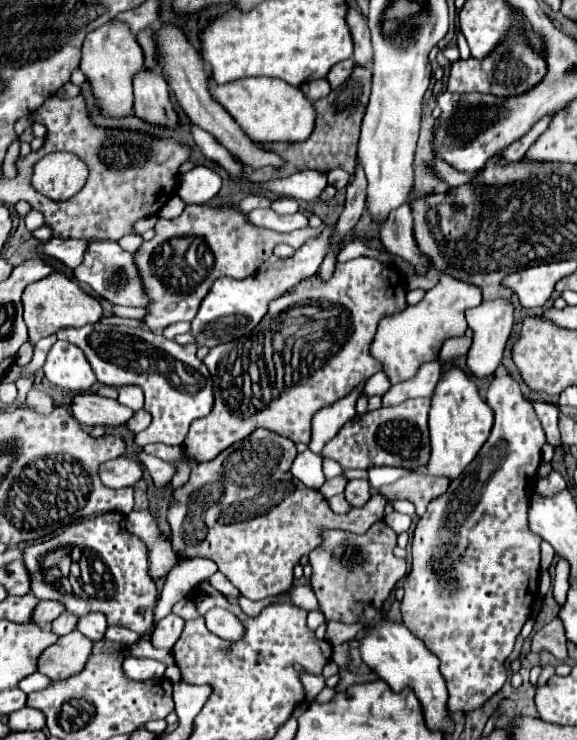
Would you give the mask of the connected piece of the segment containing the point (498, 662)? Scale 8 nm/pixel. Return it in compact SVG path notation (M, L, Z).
M500 366L496 370L494 380L490 382L490 388L488 388L486 402L488 402L488 406L494 412L492 434L486 440L486 444L482 446L482 450L478 452L478 456L474 458L474 462L470 462L470 466L458 476L458 480L454 478L450 482L446 494L442 494L442 498L436 498L434 502L430 502L426 514L418 520L418 526L414 530L414 540L412 540L412 572L404 580L404 598L402 598L402 620L404 620L404 626L416 638L420 638L424 642L424 646L432 654L438 656L440 674L444 676L446 686L448 686L448 694L450 694L450 698L448 698L450 712L474 710L474 708L482 706L492 694L496 694L504 686L504 682L506 682L504 662L506 662L506 658L510 656L510 652L514 648L514 640L520 634L522 624L530 618L532 604L534 604L534 600L538 596L538 574L540 574L538 570L540 570L540 542L542 542L542 538L538 534L534 534L530 530L530 526L528 526L528 506L530 506L530 498L534 494L536 480L538 480L536 472L538 472L538 466L540 466L540 460L542 460L540 458L540 450L546 444L544 430L540 426L540 420L538 420L532 404L522 398L522 390L520 390L518 382L514 378L510 378L510 374L508 374L508 370L504 366Z

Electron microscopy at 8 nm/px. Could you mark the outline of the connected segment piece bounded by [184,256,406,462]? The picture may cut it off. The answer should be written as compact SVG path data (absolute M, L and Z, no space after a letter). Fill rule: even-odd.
M360 256L344 264L336 264L330 280L322 280L318 274L300 280L286 294L270 302L266 318L242 340L232 346L220 344L210 350L204 358L206 368L214 380L214 408L208 416L192 422L190 432L184 440L186 454L196 462L206 462L216 458L224 448L232 446L238 440L248 438L256 428L272 430L280 436L290 438L292 442L310 442L310 420L316 410L328 406L344 396L348 396L356 386L366 378L380 372L382 368L368 354L368 346L376 334L376 326L382 316L394 314L406 308L406 284L400 280L400 272L384 272L388 266L382 266L380 260L370 256ZM256 356L260 370L258 390L252 386L246 390L246 368L248 362Z

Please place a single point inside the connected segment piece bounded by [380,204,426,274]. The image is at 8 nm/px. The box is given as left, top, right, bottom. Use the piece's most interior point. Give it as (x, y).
(396, 234)

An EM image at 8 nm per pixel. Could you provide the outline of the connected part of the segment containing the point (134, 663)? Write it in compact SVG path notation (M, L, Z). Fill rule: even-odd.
M124 658L122 670L128 680L142 682L142 680L150 680L150 678L162 678L166 666L162 662L150 660L150 658Z

